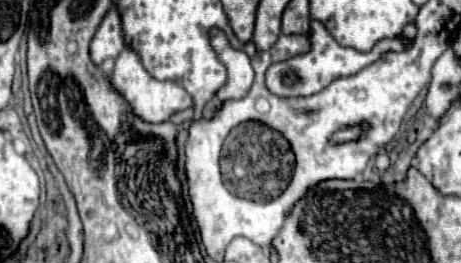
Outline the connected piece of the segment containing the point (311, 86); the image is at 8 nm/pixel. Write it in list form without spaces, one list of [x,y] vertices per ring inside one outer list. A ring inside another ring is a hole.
[[[311,21],[311,51],[305,53],[305,55],[299,55],[299,57],[293,57],[291,61],[283,61],[283,63],[275,63],[271,65],[271,69],[267,69],[267,87],[273,91],[273,93],[279,93],[281,97],[299,97],[299,95],[313,95],[313,93],[319,93],[321,89],[325,89],[335,77],[347,77],[347,75],[355,75],[357,71],[361,71],[363,67],[371,65],[373,61],[377,61],[383,53],[389,53],[389,51],[403,51],[403,43],[399,39],[391,41],[379,41],[369,53],[359,53],[355,49],[347,49],[347,47],[341,47],[331,35],[329,31],[323,27],[323,23],[319,21]],[[291,71],[297,75],[297,79],[287,85],[283,79],[287,75],[291,75]]]

